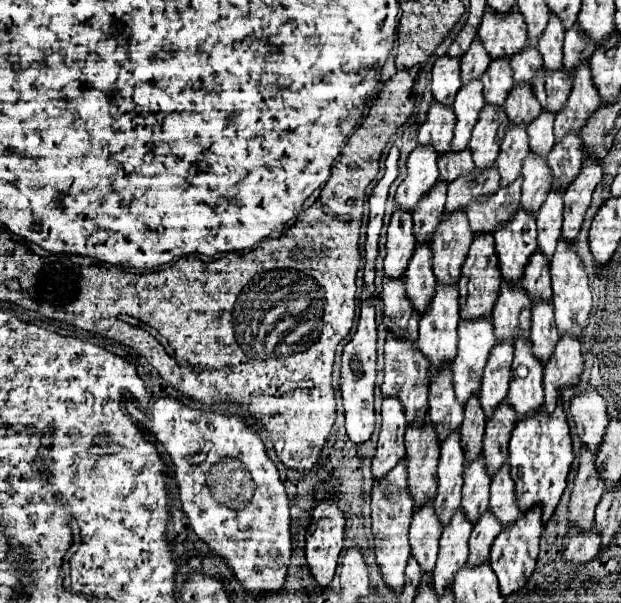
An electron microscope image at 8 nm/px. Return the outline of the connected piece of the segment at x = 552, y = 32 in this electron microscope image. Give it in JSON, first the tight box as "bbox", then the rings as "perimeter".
{"bbox":[538,16,564,72],"perimeter":[[[550,16],[546,32],[542,34],[542,40],[538,42],[538,52],[544,58],[546,72],[554,72],[562,68],[562,44],[564,44],[562,24],[558,24],[558,18]]]}

